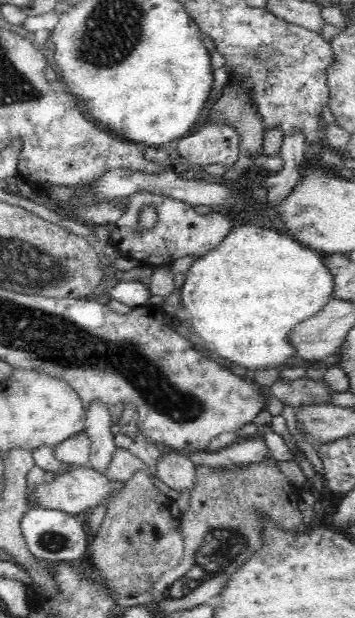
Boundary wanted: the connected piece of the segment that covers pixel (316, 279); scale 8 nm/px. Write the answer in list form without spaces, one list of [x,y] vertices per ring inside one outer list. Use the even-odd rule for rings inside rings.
[[[238,222],[231,233],[226,235],[222,243],[217,246],[216,249],[198,257],[198,260],[189,268],[186,273],[185,283],[181,289],[182,305],[186,307],[190,314],[191,326],[195,328],[195,332],[199,334],[199,339],[201,339],[203,343],[203,350],[210,352],[217,358],[231,361],[233,366],[241,365],[241,367],[253,371],[281,368],[285,361],[289,361],[289,359],[294,356],[291,343],[287,341],[289,333],[293,332],[293,329],[299,323],[306,321],[307,317],[316,315],[320,309],[323,309],[324,305],[329,303],[329,300],[333,296],[333,285],[335,285],[333,274],[329,271],[325,262],[323,262],[323,255],[321,255],[321,253],[315,253],[313,249],[299,243],[295,238],[291,237],[289,233],[281,233],[277,230],[263,229],[261,227],[255,227],[255,225],[247,225],[245,222]],[[275,261],[285,261],[285,267],[271,267]]]

